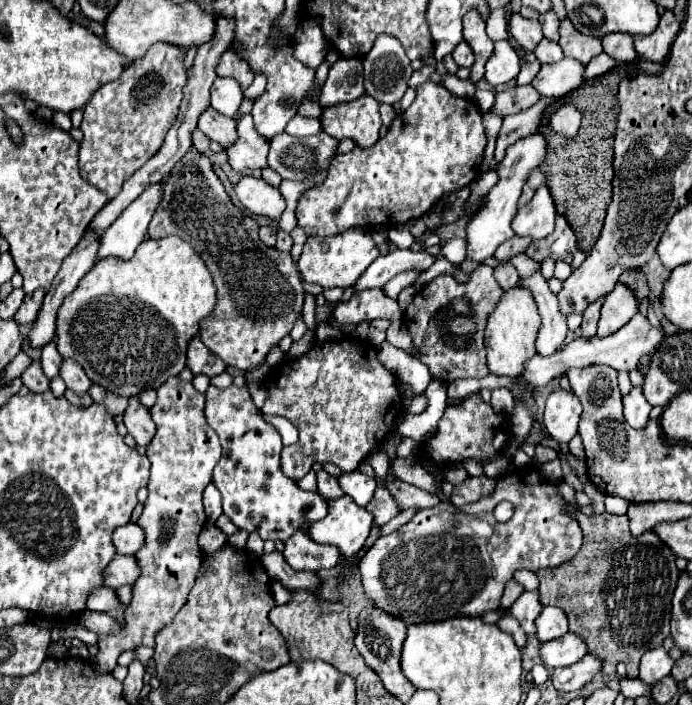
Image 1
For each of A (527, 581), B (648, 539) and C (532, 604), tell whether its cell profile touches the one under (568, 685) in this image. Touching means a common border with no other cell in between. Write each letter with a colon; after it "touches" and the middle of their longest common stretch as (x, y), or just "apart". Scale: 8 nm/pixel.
A: apart
B: touches (596, 658)
C: apart

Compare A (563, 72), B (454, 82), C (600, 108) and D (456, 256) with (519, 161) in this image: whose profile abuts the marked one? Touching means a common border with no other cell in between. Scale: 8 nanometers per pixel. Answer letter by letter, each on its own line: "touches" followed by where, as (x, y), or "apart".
A: apart
B: apart
C: touches (544, 155)
D: touches (465, 249)

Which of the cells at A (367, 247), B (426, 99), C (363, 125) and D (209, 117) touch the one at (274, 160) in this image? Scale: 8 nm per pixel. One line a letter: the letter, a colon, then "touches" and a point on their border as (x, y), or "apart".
A: apart
B: touches (331, 161)
C: touches (331, 135)
D: apart

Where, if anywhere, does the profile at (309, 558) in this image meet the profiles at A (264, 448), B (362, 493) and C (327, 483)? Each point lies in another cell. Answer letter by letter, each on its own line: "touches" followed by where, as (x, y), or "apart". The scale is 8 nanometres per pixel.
A: touches (291, 535)
B: apart
C: apart

